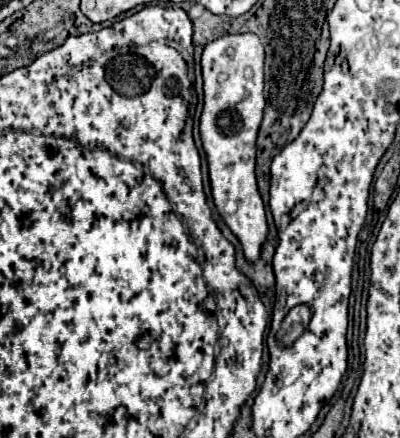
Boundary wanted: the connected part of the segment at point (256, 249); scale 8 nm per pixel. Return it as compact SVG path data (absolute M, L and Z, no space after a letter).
M231 34L209 42L201 56L203 112L199 132L207 154L213 204L239 238L247 260L257 260L267 238L265 206L255 180L255 140L263 120L263 42L257 34Z

